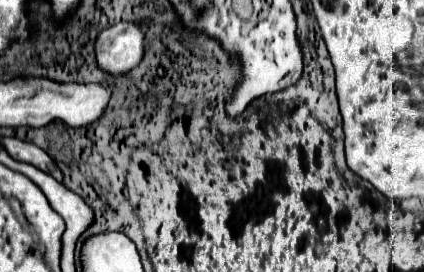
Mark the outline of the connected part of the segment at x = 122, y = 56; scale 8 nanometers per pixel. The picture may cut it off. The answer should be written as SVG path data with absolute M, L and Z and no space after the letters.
M119 22L105 28L95 38L97 66L107 74L125 74L143 58L143 28L131 22Z

